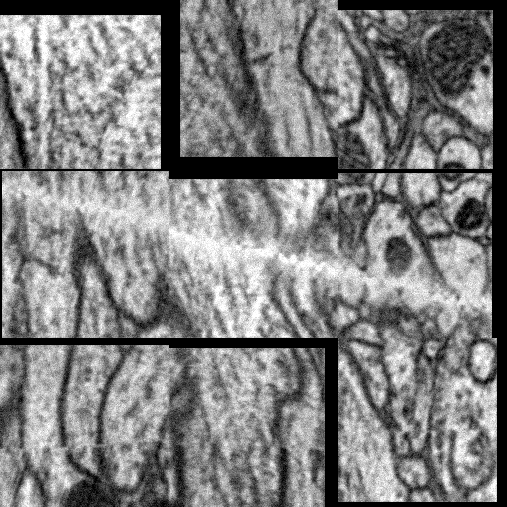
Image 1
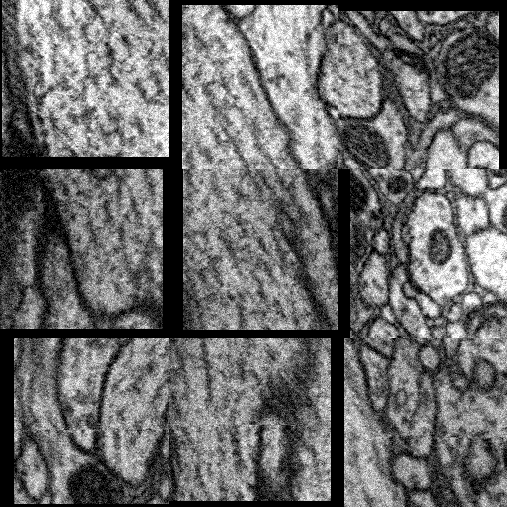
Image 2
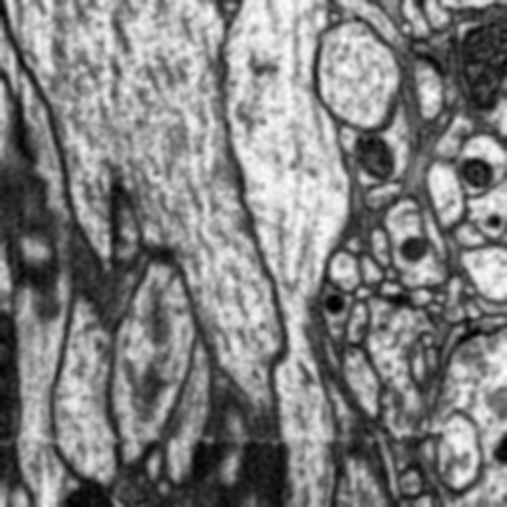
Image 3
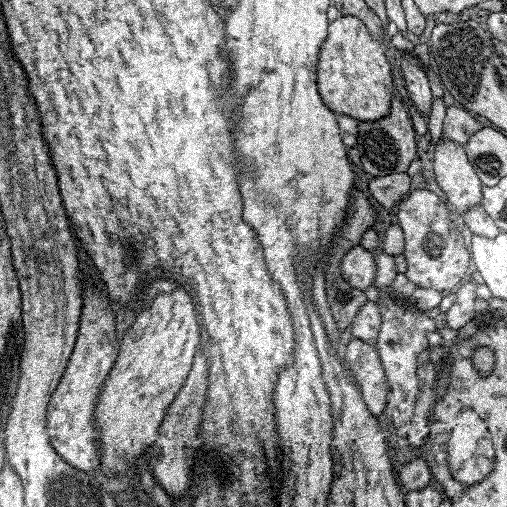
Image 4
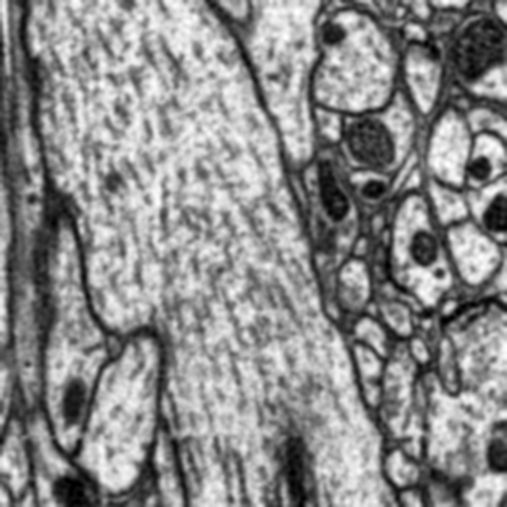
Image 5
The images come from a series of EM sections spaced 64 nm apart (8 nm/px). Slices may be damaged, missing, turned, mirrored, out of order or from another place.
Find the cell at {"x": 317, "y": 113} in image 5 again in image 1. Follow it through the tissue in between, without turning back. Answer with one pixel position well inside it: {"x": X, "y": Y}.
{"x": 333, "y": 105}

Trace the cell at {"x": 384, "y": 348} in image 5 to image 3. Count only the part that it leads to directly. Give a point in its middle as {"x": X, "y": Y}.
{"x": 356, "y": 327}

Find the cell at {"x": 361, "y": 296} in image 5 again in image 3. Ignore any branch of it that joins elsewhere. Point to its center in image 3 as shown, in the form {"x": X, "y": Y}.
{"x": 343, "y": 269}

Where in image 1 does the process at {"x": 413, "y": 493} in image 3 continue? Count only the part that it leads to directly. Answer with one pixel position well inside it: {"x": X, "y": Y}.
{"x": 413, "y": 472}

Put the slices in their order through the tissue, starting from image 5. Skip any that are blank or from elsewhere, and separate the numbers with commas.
5, 2, 1, 4, 3

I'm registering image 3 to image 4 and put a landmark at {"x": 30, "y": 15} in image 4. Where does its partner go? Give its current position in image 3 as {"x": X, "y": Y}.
{"x": 35, "y": 25}

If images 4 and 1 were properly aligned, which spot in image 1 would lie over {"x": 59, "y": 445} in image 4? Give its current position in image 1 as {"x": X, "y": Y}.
{"x": 78, "y": 459}

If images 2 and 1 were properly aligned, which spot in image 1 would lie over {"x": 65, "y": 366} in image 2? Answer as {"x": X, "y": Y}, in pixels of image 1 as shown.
{"x": 68, "y": 369}

